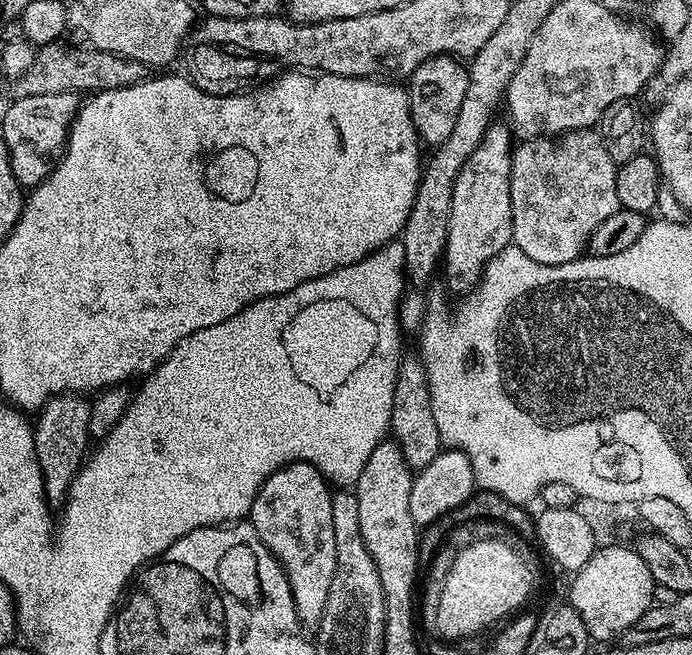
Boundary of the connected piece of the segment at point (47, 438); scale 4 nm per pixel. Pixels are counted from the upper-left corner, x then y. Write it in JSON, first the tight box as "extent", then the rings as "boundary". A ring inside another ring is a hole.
{"extent":[32,394,91,501],"boundary":[[[65,394],[51,396],[35,417],[37,420],[34,420],[32,437],[36,447],[36,457],[44,475],[44,494],[49,501],[63,501],[68,495],[73,478],[80,473],[80,465],[84,463],[86,453],[89,451],[88,427],[91,409],[91,403],[83,395]]]}

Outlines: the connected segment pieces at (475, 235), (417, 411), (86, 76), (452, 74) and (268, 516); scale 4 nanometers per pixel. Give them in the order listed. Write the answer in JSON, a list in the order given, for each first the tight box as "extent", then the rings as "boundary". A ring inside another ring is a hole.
[{"extent":[442,122,514,294],"boundary":[[[492,122],[480,145],[463,163],[453,186],[448,240],[442,259],[442,274],[452,292],[467,294],[480,282],[485,266],[512,244],[510,166],[514,133],[507,123]]]},{"extent":[390,355,442,470],"boundary":[[[419,355],[406,356],[399,361],[397,370],[390,436],[402,450],[402,458],[406,458],[409,468],[419,470],[430,466],[430,462],[434,462],[434,458],[438,458],[438,454],[442,450],[442,441],[434,414],[431,412],[427,371]]]},{"extent":[12,42,146,96],"boundary":[[[48,42],[37,47],[30,68],[14,80],[12,96],[37,96],[38,94],[95,94],[105,88],[125,88],[145,79],[146,68],[138,60],[115,56],[91,46],[67,48],[61,42]]]},{"extent":[407,56,469,146],"boundary":[[[435,56],[413,70],[407,77],[408,105],[416,132],[425,145],[439,146],[453,133],[458,110],[466,95],[469,69],[454,56]]]},{"extent":[250,464,334,625],"boundary":[[[287,464],[262,482],[250,513],[252,529],[276,555],[288,574],[301,625],[319,625],[326,610],[326,594],[334,582],[334,510],[329,481],[313,464]]]}]

